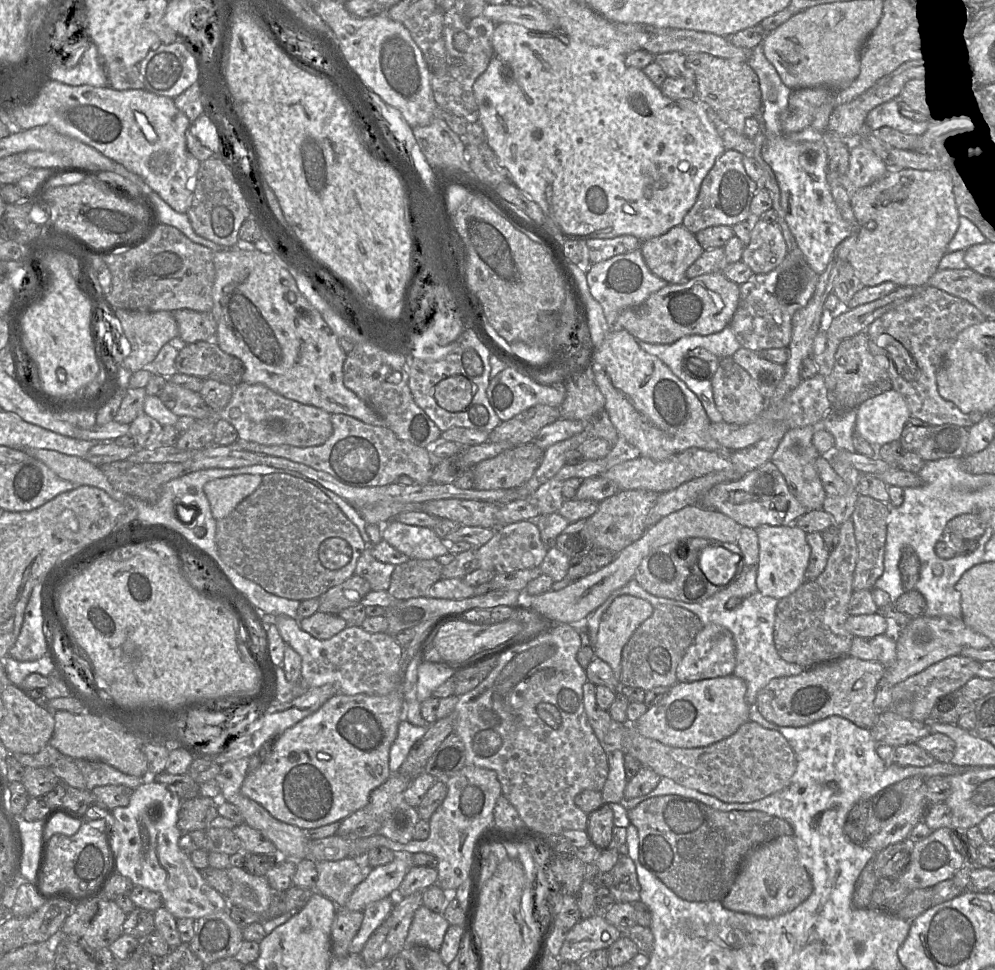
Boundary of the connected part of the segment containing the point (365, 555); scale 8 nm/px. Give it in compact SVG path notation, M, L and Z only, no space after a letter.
M368 545L360 555L355 575L367 580L372 591L387 591L395 565L378 561L370 551L371 545Z

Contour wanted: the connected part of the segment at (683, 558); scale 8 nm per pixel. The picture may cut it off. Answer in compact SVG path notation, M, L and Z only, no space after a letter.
M685 538L652 550L640 563L636 581L650 594L687 603L701 603L726 586L717 586L708 581L699 564L702 550L709 545L719 545L737 556L737 578L745 568L743 554L737 544L723 543L705 538Z

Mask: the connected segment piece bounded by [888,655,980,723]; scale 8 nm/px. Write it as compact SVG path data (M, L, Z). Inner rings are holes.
M955 655L928 666L893 687L892 703L888 710L892 710L904 718L929 723L931 710L936 701L940 697L960 689L968 680L975 677L979 663L972 658Z

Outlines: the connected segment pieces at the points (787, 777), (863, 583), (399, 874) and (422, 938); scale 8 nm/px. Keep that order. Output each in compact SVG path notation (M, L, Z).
M627 720L622 750L661 777L712 795L724 802L745 803L787 788L796 771L796 755L782 734L747 721L731 736L706 747L681 748L663 744L640 734Z
M859 495L854 511L852 522L854 535L858 547L858 559L853 576L853 590L873 589L877 579L884 571L884 553L887 535L887 517L890 505L880 502L869 496Z
M394 853L396 857L392 862L366 870L366 878L355 888L343 909L363 911L370 903L396 897L398 887L413 866L413 854Z
M422 905L414 914L406 946L420 945L439 951L449 926L443 914L435 913Z

